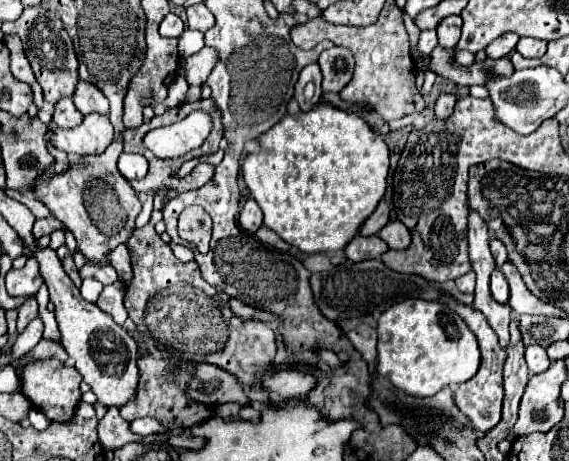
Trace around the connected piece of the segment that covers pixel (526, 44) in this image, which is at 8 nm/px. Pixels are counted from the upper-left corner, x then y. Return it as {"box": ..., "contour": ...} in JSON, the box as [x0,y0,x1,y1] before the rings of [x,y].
{"box":[515,37,547,57],"contour":[[[521,37],[515,47],[523,57],[543,57],[547,51],[547,43],[533,39],[533,37]]]}

